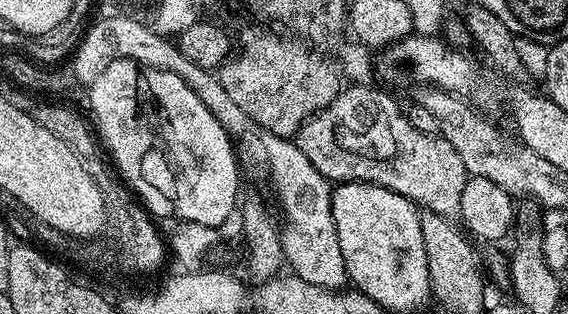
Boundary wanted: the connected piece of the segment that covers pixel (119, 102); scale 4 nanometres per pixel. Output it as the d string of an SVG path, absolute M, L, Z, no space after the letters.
M118 59L106 65L87 91L92 115L96 118L95 130L106 151L108 146L107 154L115 170L120 175L124 174L123 182L139 196L153 216L197 222L216 229L220 227L219 223L231 217L232 210L234 215L238 207L236 194L240 191L240 171L236 168L236 155L232 152L234 140L182 78L158 69L145 70L134 60Z

